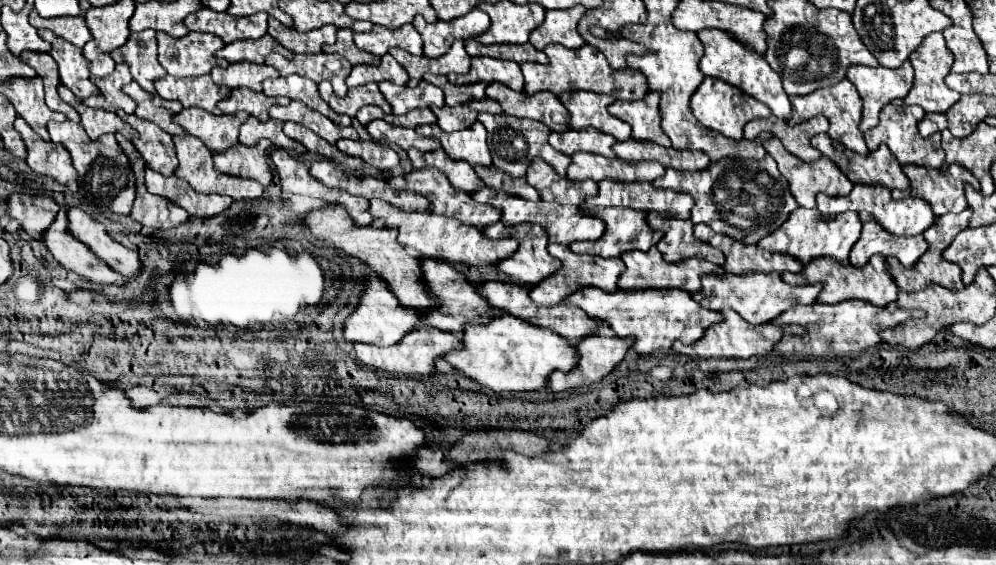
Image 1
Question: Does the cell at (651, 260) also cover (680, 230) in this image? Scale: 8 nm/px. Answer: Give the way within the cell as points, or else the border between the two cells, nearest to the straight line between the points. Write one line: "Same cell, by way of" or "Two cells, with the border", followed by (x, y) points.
Two cells, with the border (656, 246), (662, 257), (670, 263), (697, 257), (723, 266)

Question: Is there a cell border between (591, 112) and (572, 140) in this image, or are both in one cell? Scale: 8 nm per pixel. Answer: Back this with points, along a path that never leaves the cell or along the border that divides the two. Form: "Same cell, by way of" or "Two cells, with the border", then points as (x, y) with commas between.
Two cells, with the border (569, 128), (580, 130), (593, 127), (602, 133), (612, 135), (617, 142)

